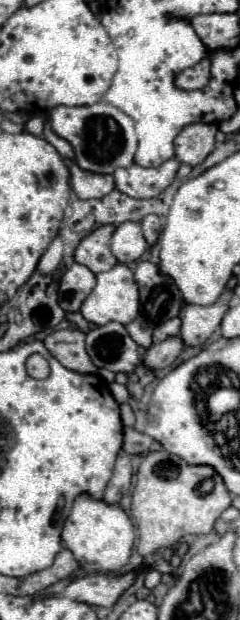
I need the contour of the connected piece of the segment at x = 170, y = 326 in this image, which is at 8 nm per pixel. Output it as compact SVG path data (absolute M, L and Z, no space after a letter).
M174 317L162 325L158 325L158 329L154 329L154 343L166 341L170 337L178 337L180 335L180 317Z

